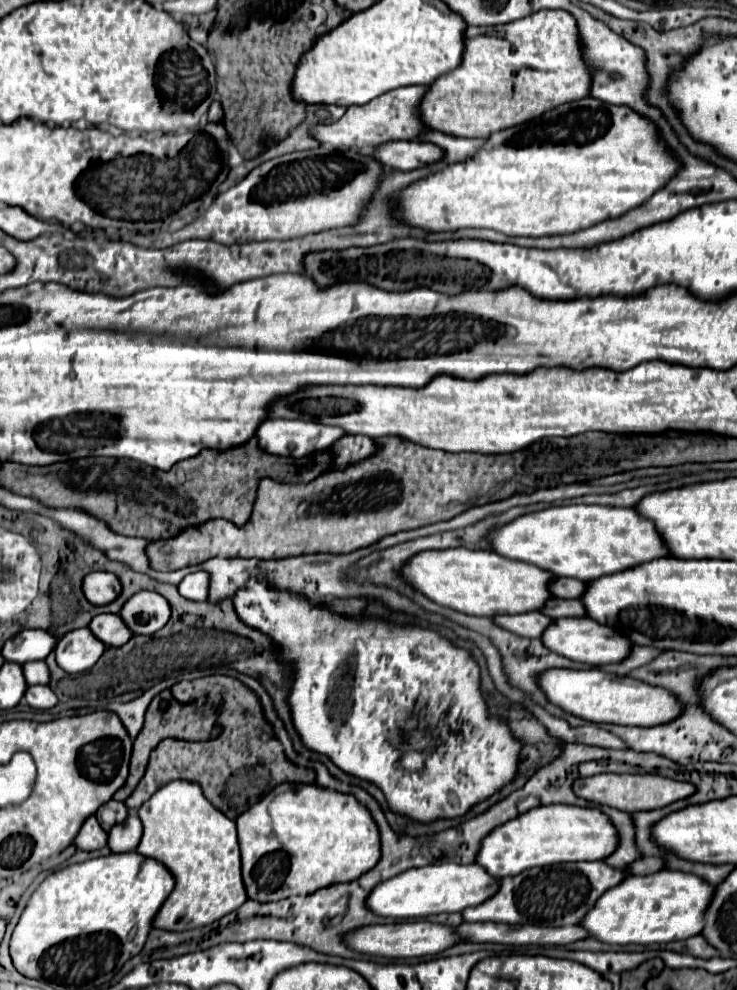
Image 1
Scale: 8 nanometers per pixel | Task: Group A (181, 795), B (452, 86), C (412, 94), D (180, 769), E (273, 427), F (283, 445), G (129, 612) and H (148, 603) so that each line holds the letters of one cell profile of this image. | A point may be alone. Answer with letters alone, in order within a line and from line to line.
A
B
C
D
E F
G H

